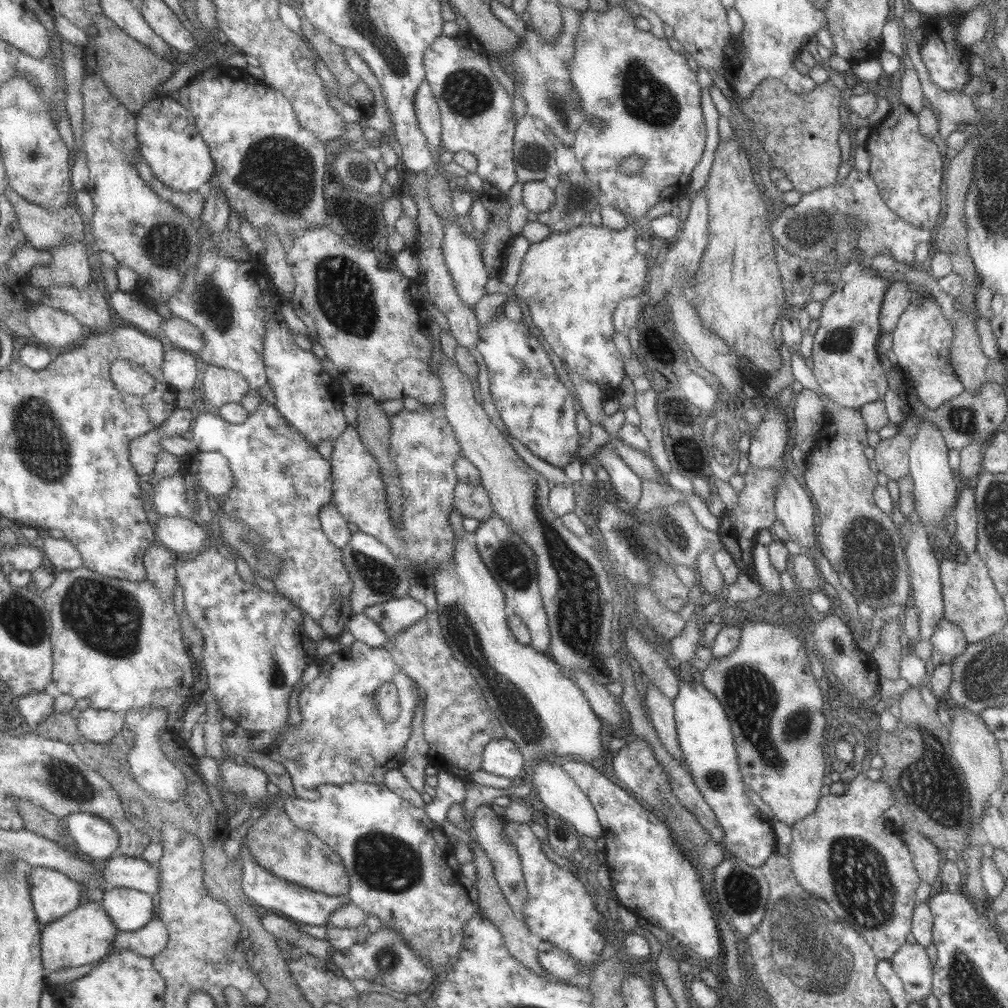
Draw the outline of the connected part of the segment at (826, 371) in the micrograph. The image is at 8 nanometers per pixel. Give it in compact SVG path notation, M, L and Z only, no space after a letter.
M858 261L847 262L838 269L835 291L821 304L812 354L808 360L821 394L831 402L830 407L841 406L855 411L869 402L882 400L888 390L875 343L881 332L881 304L890 282L877 276L875 271L861 268Z

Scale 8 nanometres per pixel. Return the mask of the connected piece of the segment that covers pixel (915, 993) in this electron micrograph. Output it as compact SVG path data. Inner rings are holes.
M903 943L889 958L893 972L901 979L903 990L909 1000L922 1002L932 993L932 966L919 943Z

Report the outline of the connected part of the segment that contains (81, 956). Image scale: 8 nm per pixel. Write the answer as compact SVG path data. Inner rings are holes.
M85 899L72 913L44 926L41 957L44 958L47 976L57 970L100 962L113 951L120 931L113 919L109 917L109 911L102 906L100 901Z

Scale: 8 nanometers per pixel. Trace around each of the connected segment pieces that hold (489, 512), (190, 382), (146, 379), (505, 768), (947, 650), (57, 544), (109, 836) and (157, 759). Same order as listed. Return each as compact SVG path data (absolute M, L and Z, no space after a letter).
M459 482L456 488L456 509L466 517L481 522L495 516L492 498L483 484L477 486Z
M168 346L165 354L164 374L177 391L200 390L199 357L181 348Z
M119 359L113 363L112 379L122 391L148 395L153 392L157 380L147 370L129 360Z
M507 736L492 741L486 747L483 766L486 772L517 779L517 776L524 771L526 764L520 747Z
M944 616L939 619L939 623L937 623L929 642L932 649L942 658L942 662L950 662L957 655L961 655L963 649L967 647L961 629L951 623L950 620L945 619Z
M47 535L44 538L43 552L57 572L77 570L84 566L81 552L65 536L53 538Z
M89 812L71 814L65 822L85 857L104 863L118 855L119 831L111 822Z
M163 706L157 708L143 708L141 710L129 710L124 713L125 726L132 734L135 734L135 746L129 752L129 766L133 772L133 778L137 780L140 788L149 792L151 796L164 800L164 802L176 802L184 799L190 787L189 778L173 763L162 750L159 734L170 730L169 712Z

